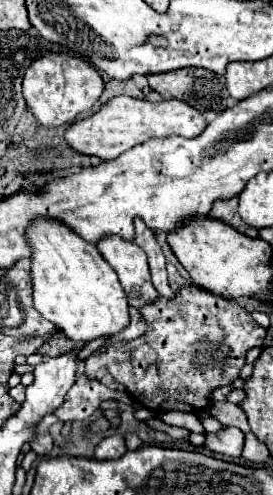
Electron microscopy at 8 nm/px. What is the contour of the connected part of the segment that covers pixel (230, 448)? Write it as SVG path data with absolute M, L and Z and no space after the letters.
M223 427L217 433L207 433L205 441L207 449L229 457L241 457L243 445L245 445L245 433L237 427Z

